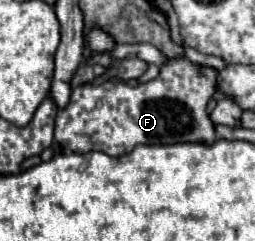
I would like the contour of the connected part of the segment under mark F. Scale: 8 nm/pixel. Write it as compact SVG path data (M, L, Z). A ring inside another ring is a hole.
M174 59L168 61L160 77L148 83L140 83L136 87L122 83L122 81L106 81L100 85L82 85L74 89L74 99L58 111L54 141L62 145L64 151L74 153L88 153L88 151L102 151L110 157L120 157L130 153L136 145L172 145L172 143L212 143L214 137L214 123L206 113L206 105L210 97L216 93L216 71L206 67L200 69L190 59Z

